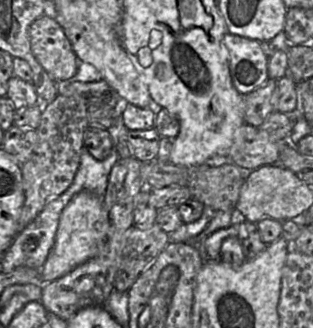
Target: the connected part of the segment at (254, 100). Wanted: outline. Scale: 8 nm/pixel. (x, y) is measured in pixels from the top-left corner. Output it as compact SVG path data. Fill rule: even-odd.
M268 79L263 85L243 95L245 104L244 124L259 127L266 117L274 111L271 103L278 79Z

